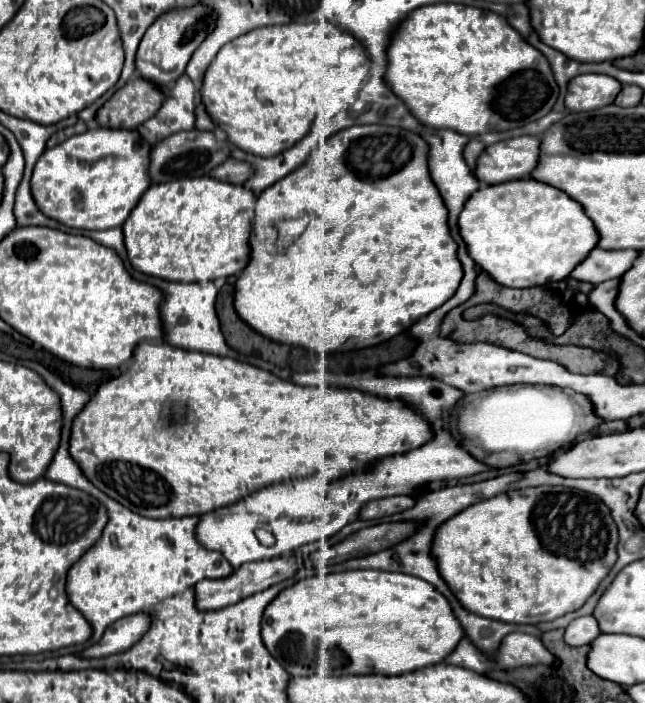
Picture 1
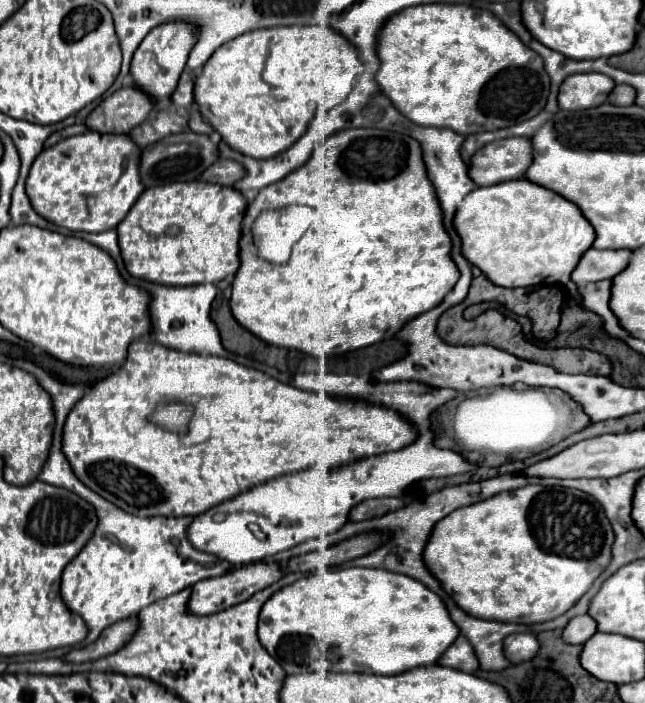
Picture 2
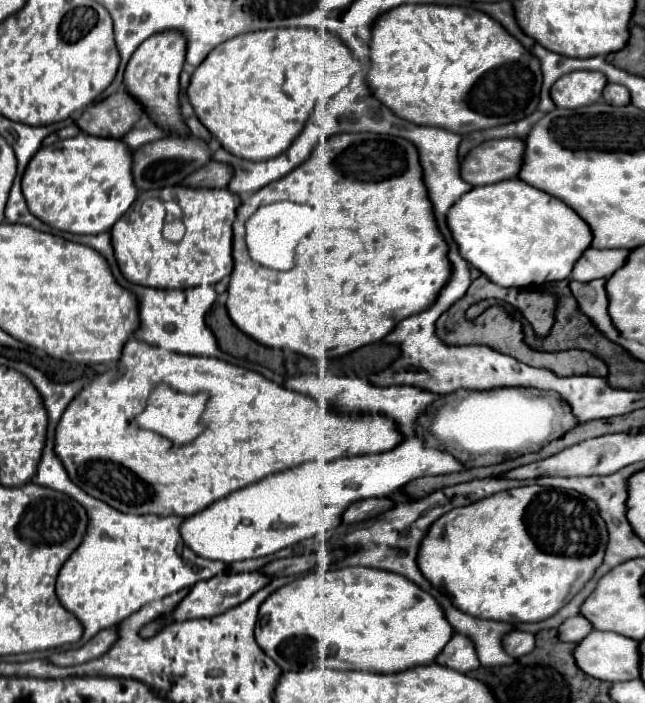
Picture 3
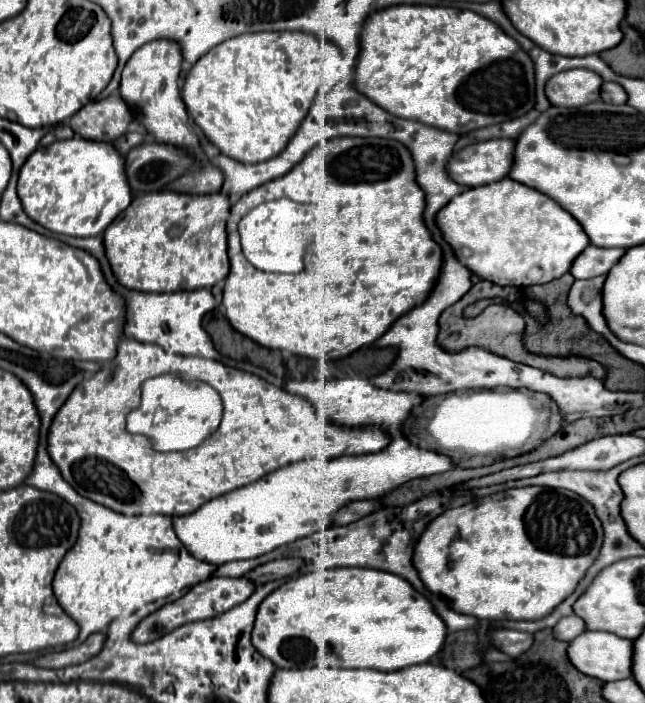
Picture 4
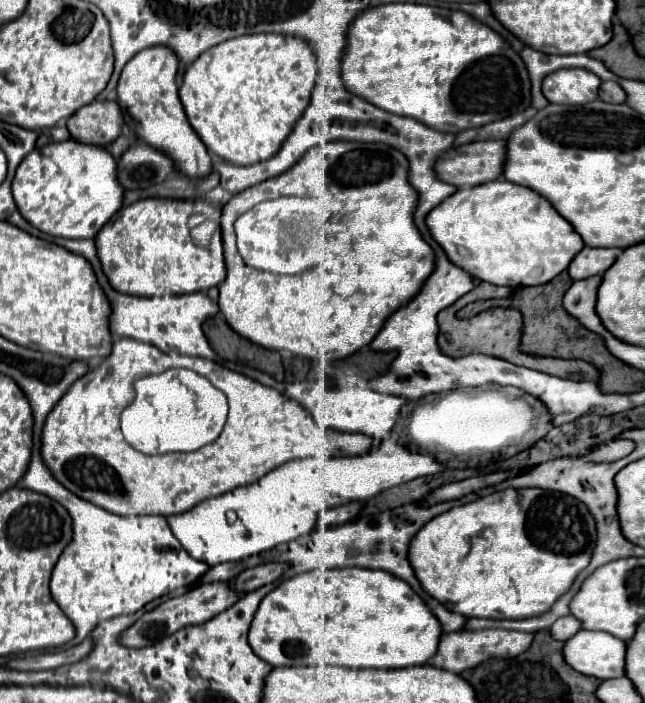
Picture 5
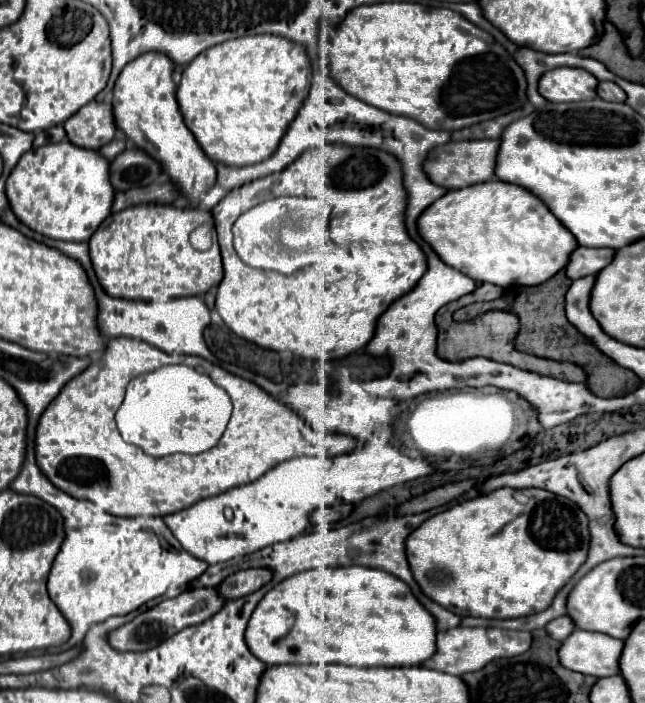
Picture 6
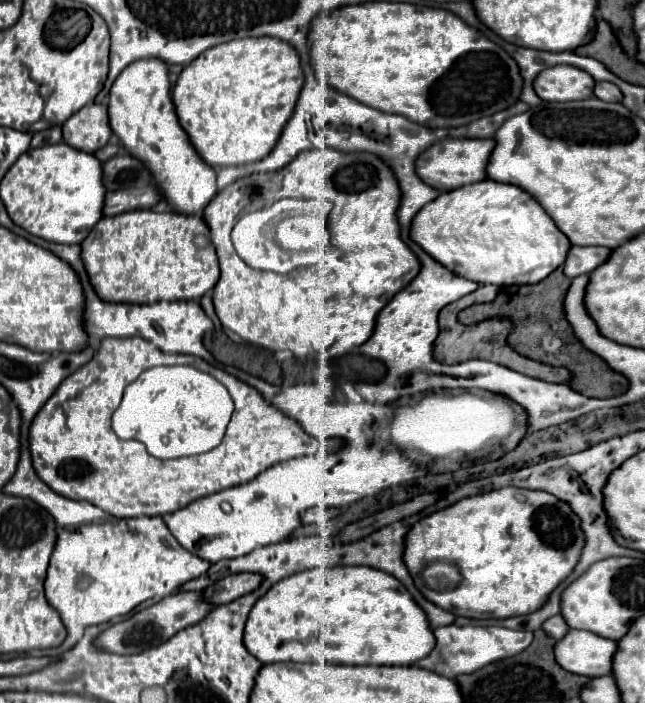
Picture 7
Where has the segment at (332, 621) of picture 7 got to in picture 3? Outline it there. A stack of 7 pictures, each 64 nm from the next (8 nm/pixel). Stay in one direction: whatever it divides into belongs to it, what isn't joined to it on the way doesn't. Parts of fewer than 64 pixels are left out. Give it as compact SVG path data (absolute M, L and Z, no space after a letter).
M348 566L348 568L338 568L338 570L328 570L324 574L312 572L306 574L302 578L296 578L294 582L278 588L274 594L270 594L264 604L260 606L258 612L258 622L256 622L256 642L258 646L284 670L284 672L298 672L300 664L314 664L318 662L320 666L326 668L334 668L334 670L364 670L364 672L378 672L378 674L394 674L400 670L406 670L410 666L420 666L420 664L432 664L436 660L436 656L442 652L442 648L450 642L450 638L454 636L454 628L450 628L442 606L436 602L436 598L432 598L432 594L424 592L420 586L412 584L412 580L404 578L404 576L396 576L392 572L384 572L384 570L374 570L374 568L364 568L364 566Z

